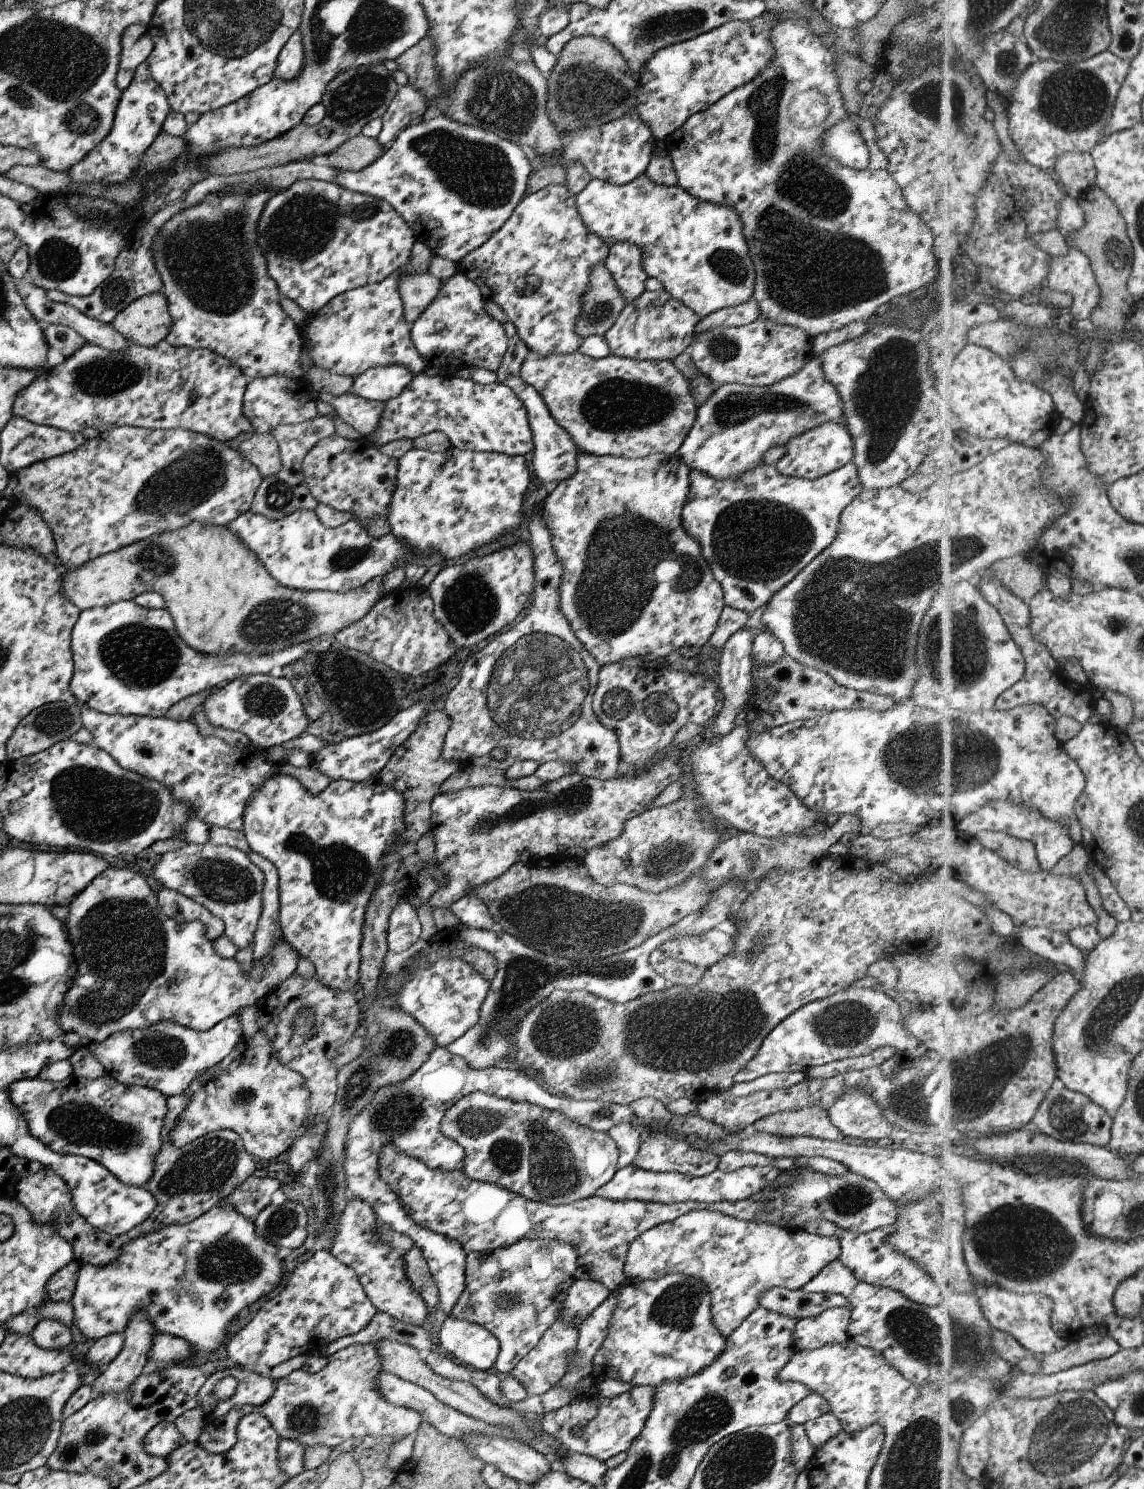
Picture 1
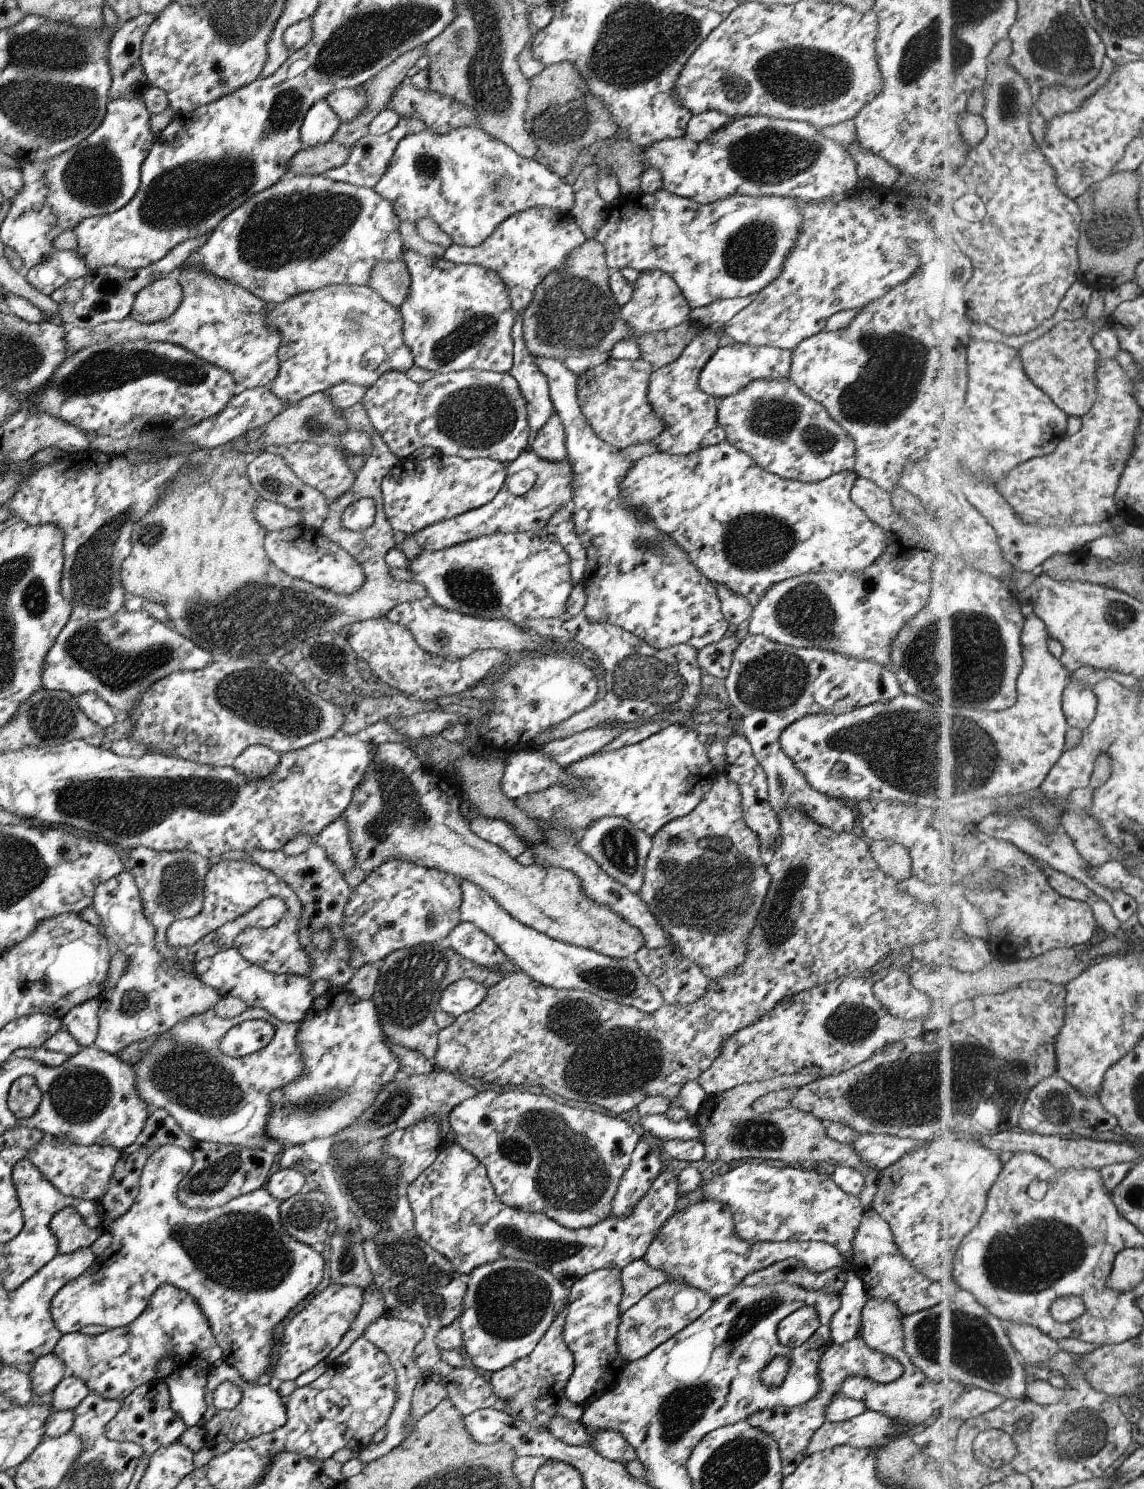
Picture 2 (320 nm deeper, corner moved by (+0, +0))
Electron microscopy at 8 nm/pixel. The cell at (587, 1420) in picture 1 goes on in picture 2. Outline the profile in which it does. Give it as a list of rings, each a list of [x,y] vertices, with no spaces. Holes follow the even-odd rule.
[[[603,1430],[590,1434],[589,1446],[603,1458],[627,1464],[636,1458],[635,1449],[629,1446],[625,1439],[615,1431]]]

